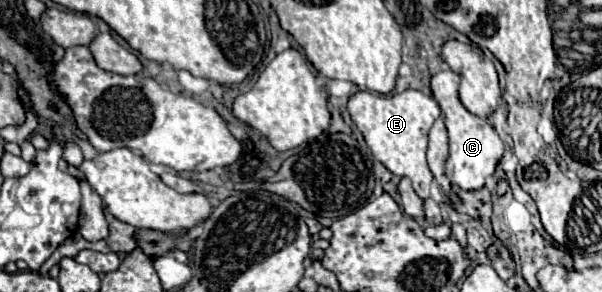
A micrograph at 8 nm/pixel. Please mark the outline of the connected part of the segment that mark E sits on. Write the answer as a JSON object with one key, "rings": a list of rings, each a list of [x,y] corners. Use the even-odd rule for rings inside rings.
{"rings":[[[358,91],[348,101],[348,113],[354,125],[366,139],[376,161],[380,161],[388,171],[398,177],[412,179],[416,193],[422,199],[430,197],[430,185],[434,181],[428,163],[426,163],[426,147],[428,147],[428,131],[436,117],[440,115],[440,107],[436,101],[420,91],[402,91],[396,95],[378,95],[370,91]]]}

